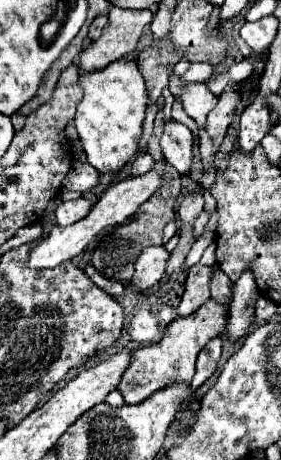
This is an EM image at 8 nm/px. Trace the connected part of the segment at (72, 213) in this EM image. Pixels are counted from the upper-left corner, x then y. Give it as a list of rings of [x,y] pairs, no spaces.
[[[73,199],[73,201],[63,201],[57,211],[55,211],[55,219],[57,219],[57,225],[59,227],[67,227],[67,225],[73,225],[75,221],[83,219],[91,209],[91,201],[89,199]]]

